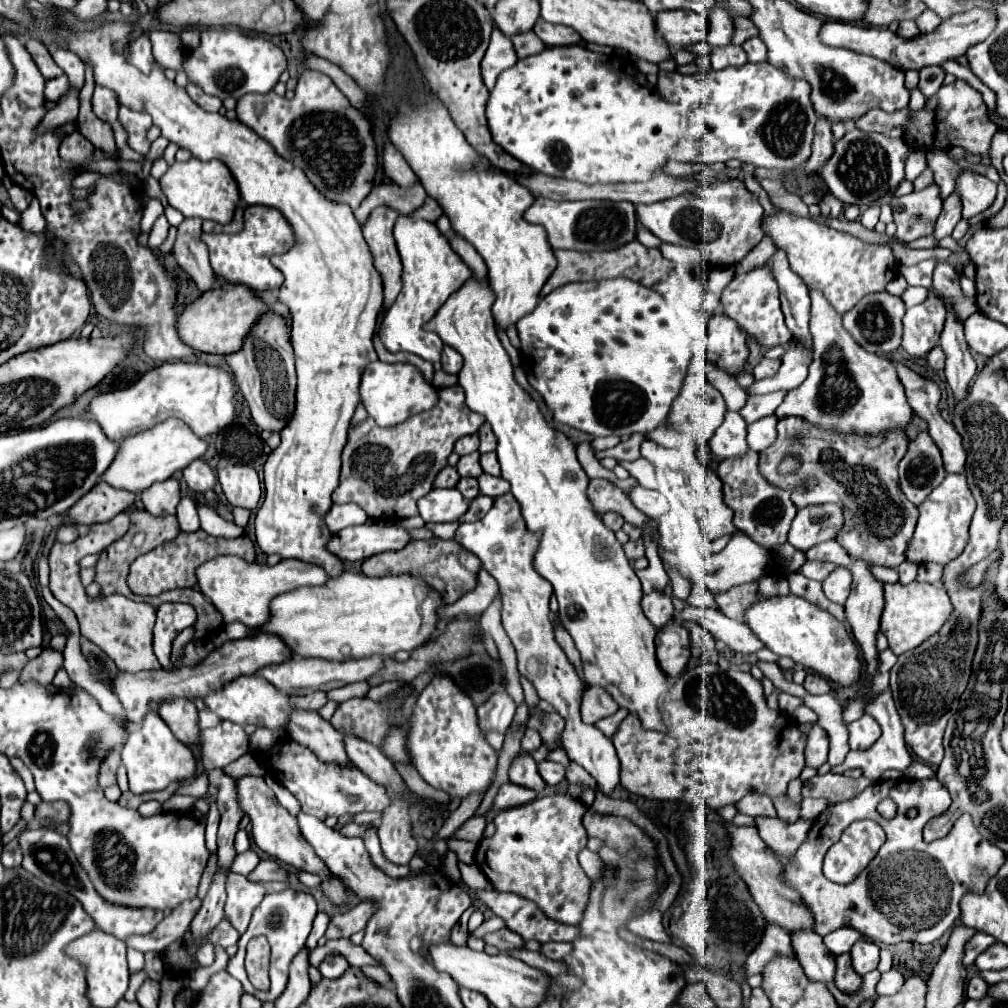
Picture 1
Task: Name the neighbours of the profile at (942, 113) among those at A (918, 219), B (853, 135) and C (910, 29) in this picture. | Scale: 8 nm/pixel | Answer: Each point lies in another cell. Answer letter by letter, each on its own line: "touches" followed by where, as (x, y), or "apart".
A: apart
B: touches (867, 131)
C: apart

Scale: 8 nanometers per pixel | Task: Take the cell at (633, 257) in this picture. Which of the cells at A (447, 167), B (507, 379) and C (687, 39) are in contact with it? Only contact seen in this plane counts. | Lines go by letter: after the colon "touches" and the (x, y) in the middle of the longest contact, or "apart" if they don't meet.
A: touches (550, 274)
B: apart
C: apart

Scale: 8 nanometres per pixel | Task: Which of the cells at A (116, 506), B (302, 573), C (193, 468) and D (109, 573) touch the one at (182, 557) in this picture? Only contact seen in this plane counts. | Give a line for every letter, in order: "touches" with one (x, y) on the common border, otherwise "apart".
A: apart
B: touches (218, 556)
C: apart
D: touches (126, 580)

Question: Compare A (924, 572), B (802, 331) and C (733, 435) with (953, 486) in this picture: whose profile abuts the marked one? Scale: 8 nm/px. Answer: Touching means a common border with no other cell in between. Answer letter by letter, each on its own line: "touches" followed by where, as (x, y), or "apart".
A: touches (933, 562)
B: apart
C: apart

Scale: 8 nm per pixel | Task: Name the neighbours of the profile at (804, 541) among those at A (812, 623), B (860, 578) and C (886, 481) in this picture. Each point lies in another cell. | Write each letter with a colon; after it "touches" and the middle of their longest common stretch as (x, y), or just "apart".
A: apart
B: apart
C: touches (830, 502)

